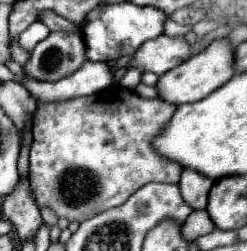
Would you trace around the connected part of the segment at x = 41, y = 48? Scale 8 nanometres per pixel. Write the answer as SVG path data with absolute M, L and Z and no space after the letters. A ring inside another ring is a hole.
M78 30L50 32L46 40L36 44L24 70L30 78L56 82L78 70L84 60L84 40Z

